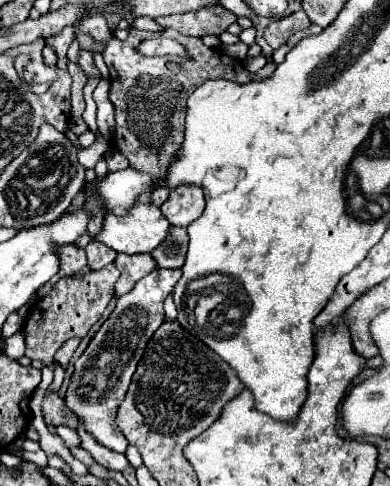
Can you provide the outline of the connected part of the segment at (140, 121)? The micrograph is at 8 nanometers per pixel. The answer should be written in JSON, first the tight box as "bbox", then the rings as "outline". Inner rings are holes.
{"bbox":[79,16,277,178],"outline":[[[93,16],[93,18],[87,18],[85,22],[81,22],[79,30],[85,32],[85,34],[89,34],[89,36],[95,38],[95,40],[107,42],[107,48],[103,50],[103,58],[105,58],[107,68],[109,68],[109,74],[111,74],[109,100],[111,100],[111,104],[115,106],[115,120],[117,120],[117,124],[115,124],[115,136],[113,136],[113,148],[115,148],[117,152],[121,152],[121,154],[129,160],[129,166],[131,166],[133,170],[143,172],[143,174],[151,174],[151,176],[159,176],[159,178],[167,172],[169,164],[175,160],[175,156],[177,156],[177,152],[179,152],[179,148],[181,148],[181,144],[183,144],[183,124],[185,124],[185,112],[187,112],[187,98],[193,94],[195,88],[199,88],[205,80],[219,80],[219,78],[231,80],[231,82],[237,82],[237,84],[249,84],[249,82],[253,82],[253,80],[265,80],[265,78],[269,78],[269,76],[275,72],[275,68],[277,68],[273,62],[267,62],[267,64],[259,70],[259,74],[253,74],[253,76],[251,76],[251,74],[245,70],[245,66],[243,66],[241,60],[233,60],[233,58],[229,58],[227,54],[221,54],[221,52],[205,46],[199,38],[195,38],[195,36],[185,36],[185,34],[181,34],[181,32],[177,32],[177,30],[163,30],[163,32],[159,32],[159,34],[151,34],[151,32],[143,32],[143,30],[137,30],[137,28],[131,28],[131,36],[129,36],[125,42],[121,42],[121,40],[117,40],[113,34],[109,34],[107,22],[105,22],[103,16],[101,16],[101,18],[95,18],[95,16]],[[153,36],[165,36],[165,38],[177,40],[179,44],[183,44],[183,46],[189,50],[189,54],[191,54],[193,58],[187,62],[187,66],[181,66],[181,70],[171,70],[167,64],[169,64],[169,62],[175,62],[175,60],[179,60],[179,58],[173,58],[173,56],[145,58],[145,56],[137,54],[135,48],[139,46],[139,42],[143,42],[145,38],[153,38]]]}

